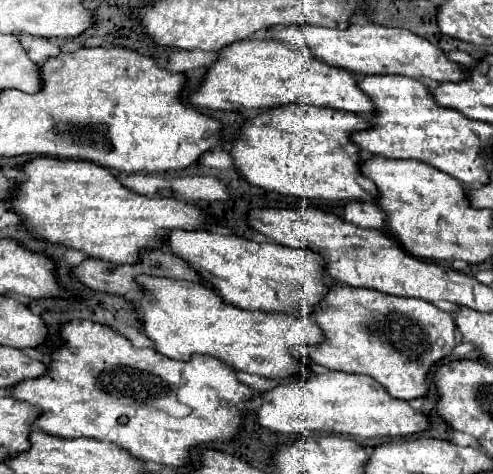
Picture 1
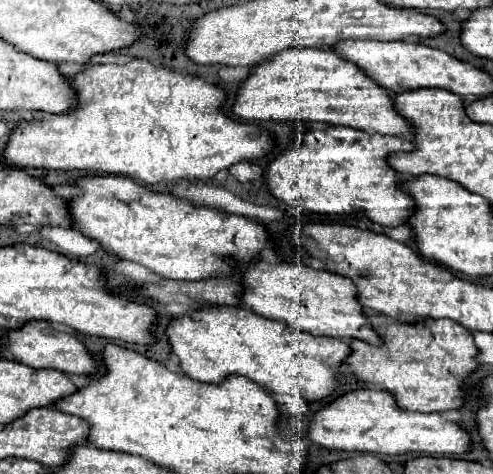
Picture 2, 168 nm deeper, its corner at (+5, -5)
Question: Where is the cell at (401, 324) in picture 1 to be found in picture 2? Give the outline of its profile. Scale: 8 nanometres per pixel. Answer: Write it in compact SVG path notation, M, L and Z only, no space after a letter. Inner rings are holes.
M363 309L363 315L367 315L367 321L371 323L371 327L375 327L375 333L381 337L381 343L371 345L363 343L361 339L353 339L349 345L351 355L343 363L345 373L355 375L359 381L367 385L373 385L373 389L389 391L395 397L397 405L405 411L431 413L443 409L457 409L465 403L465 379L467 373L471 373L477 367L473 359L477 347L473 343L471 333L465 327L461 327L451 319L419 319L417 323L407 323L389 315L381 315L371 309Z

